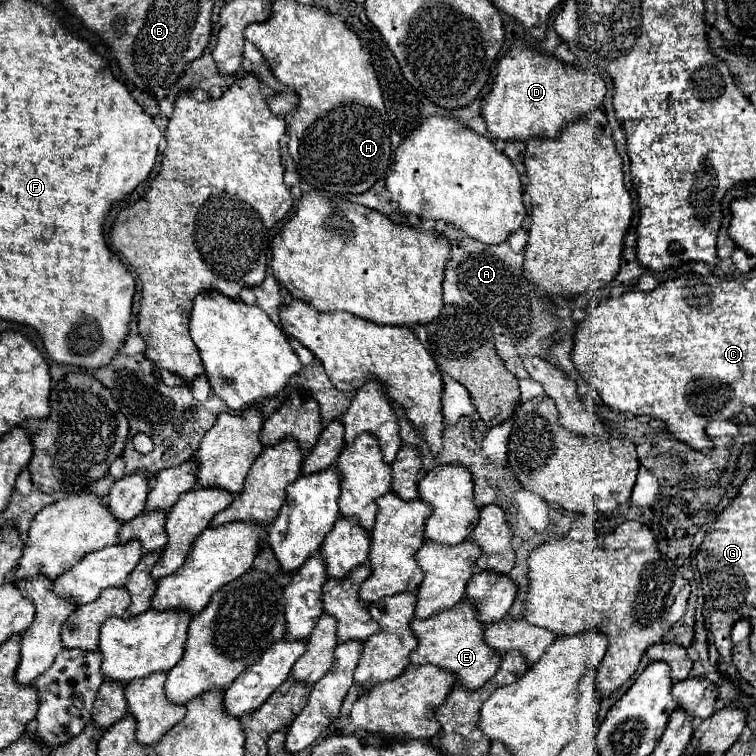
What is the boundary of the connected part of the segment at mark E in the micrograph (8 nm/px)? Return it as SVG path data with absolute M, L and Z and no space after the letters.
M461 599L451 611L443 611L431 619L413 619L411 631L417 635L417 647L411 651L409 661L413 665L437 665L449 671L457 685L479 689L495 675L501 661L501 655L483 643L483 629L473 603L467 599Z

